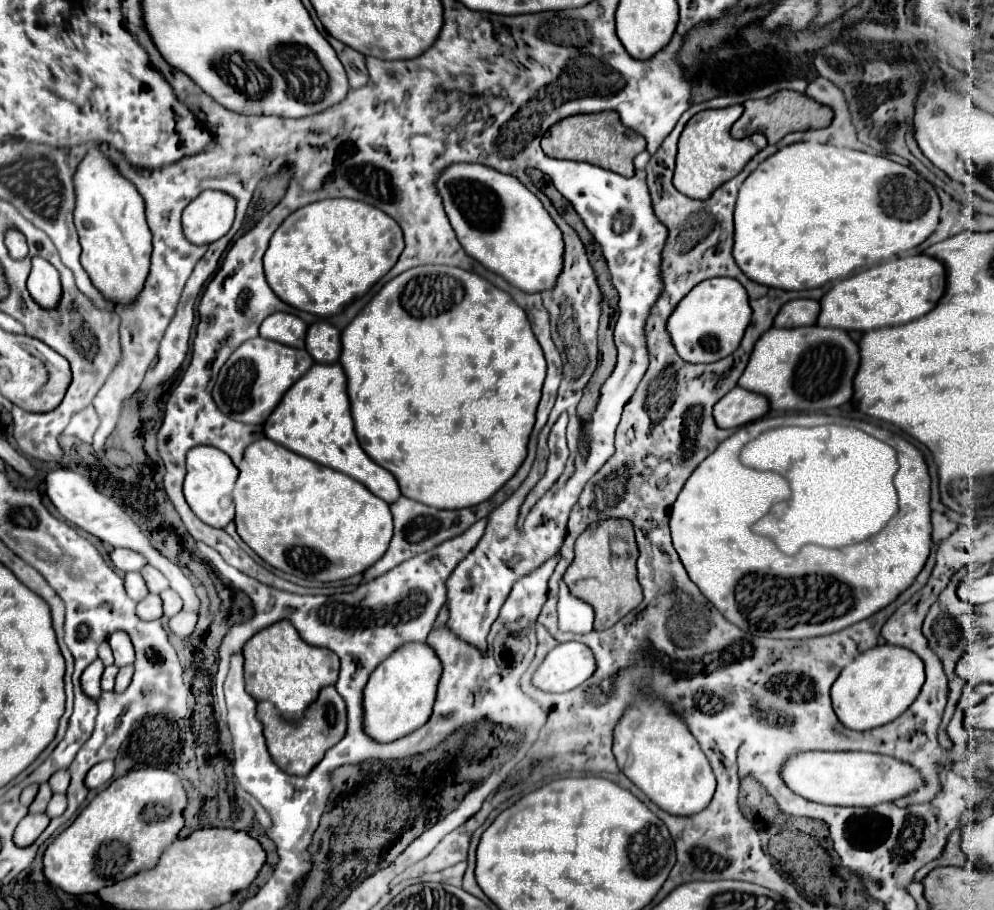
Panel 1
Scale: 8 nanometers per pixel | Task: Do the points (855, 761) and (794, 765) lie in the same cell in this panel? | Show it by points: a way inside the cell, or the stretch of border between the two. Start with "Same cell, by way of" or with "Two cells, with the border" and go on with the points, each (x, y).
Same cell, by way of (807, 768)

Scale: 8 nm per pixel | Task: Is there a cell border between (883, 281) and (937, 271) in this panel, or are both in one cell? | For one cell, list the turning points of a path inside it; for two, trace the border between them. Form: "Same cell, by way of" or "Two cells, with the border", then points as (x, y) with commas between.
Same cell, by way of (886, 277)

